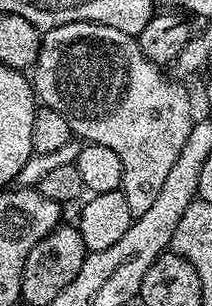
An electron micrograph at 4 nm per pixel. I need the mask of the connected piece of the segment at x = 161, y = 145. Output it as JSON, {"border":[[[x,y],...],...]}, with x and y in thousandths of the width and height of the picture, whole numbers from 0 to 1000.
{"border":[[[344,69],[226,88],[198,105],[156,222],[156,281],[198,346],[269,356],[269,369],[325,395],[340,444],[410,467],[495,474],[495,487],[533,487],[533,500],[571,513],[571,621],[608,657],[623,706],[698,693],[901,431],[910,379],[901,324],[873,291],[882,284],[858,268],[792,255],[755,209],[703,199],[684,173],[665,173],[642,118],[571,108],[571,95],[533,95],[514,82],[420,69]]]}

